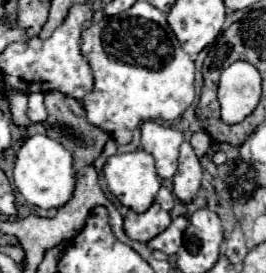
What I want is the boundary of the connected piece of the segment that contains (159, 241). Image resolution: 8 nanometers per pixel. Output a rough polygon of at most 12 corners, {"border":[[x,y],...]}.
{"border":[[179,216],[167,230],[147,242],[151,250],[175,254],[183,244],[187,218]]}

